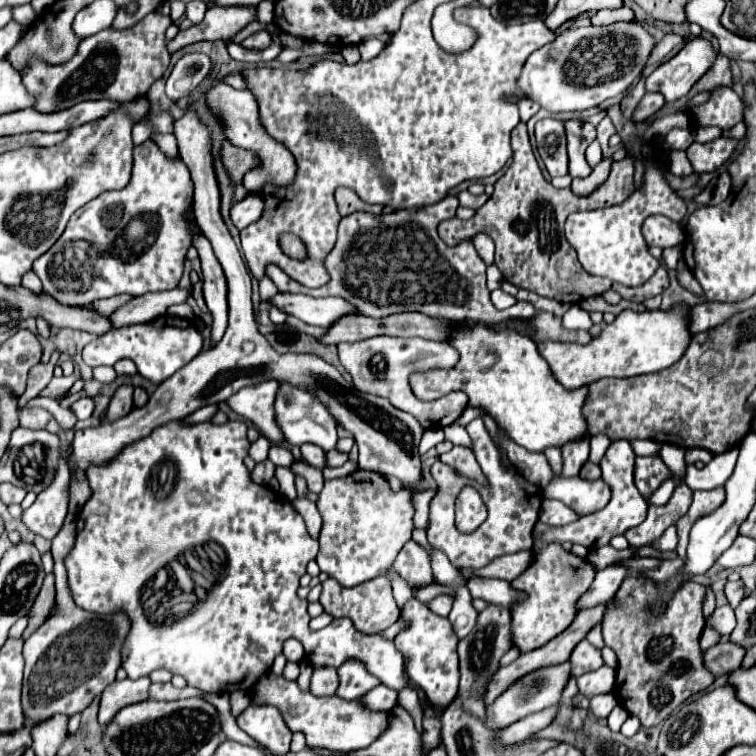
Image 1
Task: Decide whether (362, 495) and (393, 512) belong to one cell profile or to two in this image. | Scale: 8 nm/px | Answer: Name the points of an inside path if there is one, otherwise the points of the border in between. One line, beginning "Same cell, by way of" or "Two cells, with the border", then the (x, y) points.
Same cell, by way of (366, 510)

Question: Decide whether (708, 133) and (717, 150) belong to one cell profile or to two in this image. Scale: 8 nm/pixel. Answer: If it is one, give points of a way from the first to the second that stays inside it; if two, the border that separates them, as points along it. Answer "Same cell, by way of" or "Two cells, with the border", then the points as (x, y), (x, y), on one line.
Two cells, with the border (694, 141), (706, 144), (718, 140), (722, 136)

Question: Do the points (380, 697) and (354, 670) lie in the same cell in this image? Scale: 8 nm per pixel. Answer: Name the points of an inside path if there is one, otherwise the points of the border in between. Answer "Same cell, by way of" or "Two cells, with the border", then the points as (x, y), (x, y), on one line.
Two cells, with the border (361, 699), (362, 697), (366, 696), (366, 693), (369, 693), (372, 689), (375, 689), (378, 685), (381, 684)

